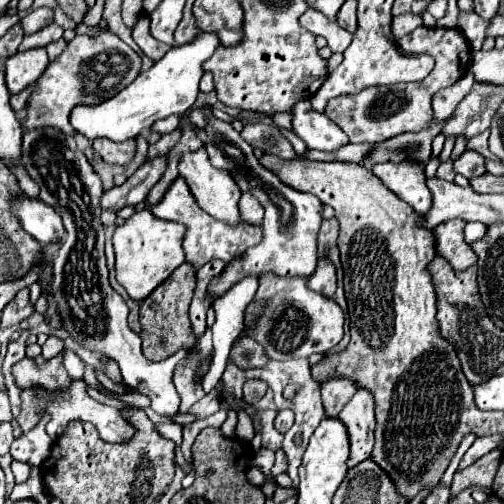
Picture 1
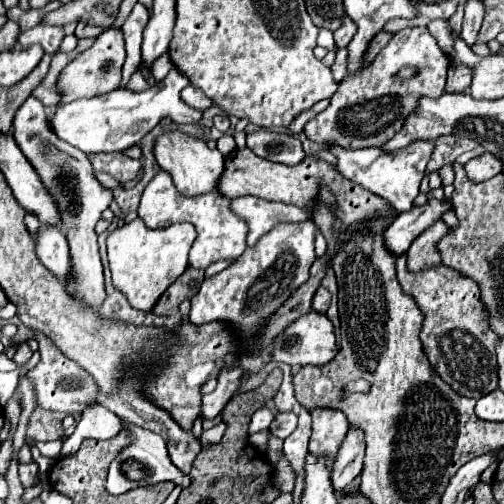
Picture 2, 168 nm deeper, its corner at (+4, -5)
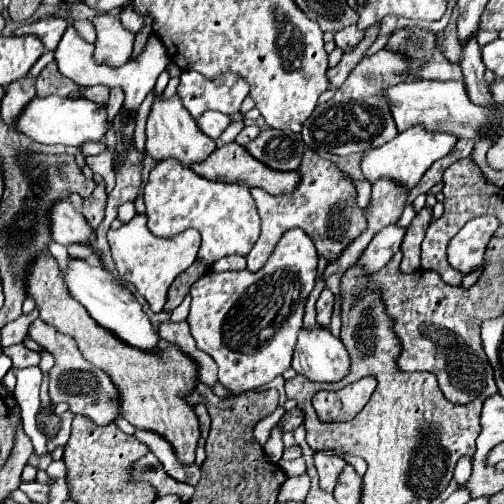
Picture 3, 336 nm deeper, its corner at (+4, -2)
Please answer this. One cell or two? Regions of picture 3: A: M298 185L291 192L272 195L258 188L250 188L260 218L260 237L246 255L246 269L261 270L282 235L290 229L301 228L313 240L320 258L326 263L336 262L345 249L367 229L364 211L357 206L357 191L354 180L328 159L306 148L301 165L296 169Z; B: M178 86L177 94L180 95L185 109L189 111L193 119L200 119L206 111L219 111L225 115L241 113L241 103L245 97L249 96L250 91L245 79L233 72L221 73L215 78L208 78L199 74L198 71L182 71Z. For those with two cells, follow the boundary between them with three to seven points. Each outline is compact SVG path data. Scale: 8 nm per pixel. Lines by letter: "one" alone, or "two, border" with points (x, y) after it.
A: one
B: one

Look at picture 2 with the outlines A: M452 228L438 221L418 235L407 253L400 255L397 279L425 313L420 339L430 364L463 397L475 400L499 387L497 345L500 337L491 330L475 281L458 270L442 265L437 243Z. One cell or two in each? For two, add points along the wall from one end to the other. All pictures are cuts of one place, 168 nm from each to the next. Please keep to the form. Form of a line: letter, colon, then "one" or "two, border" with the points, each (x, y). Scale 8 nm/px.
A: two, border (405, 254), (405, 265), (411, 271), (421, 271), (441, 265)

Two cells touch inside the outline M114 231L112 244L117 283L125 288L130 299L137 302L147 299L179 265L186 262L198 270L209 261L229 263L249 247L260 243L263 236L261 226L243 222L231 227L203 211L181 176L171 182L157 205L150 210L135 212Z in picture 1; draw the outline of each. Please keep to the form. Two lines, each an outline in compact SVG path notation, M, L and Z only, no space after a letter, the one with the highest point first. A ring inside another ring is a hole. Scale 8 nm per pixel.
M181 176L171 182L161 201L157 205L153 205L150 211L159 219L184 225L186 232L182 246L186 255L186 263L192 265L196 270L201 269L209 261L221 260L225 264L229 263L232 259L240 256L241 253L246 252L249 247L260 243L263 236L261 226L249 225L243 222L231 227L203 211L197 205L195 197L189 191L189 186Z
M149 209L135 212L122 225L116 226L114 231L112 244L115 249L117 283L125 288L127 295L134 301L147 299L179 265L186 262L182 246L186 232L184 225L159 219Z

